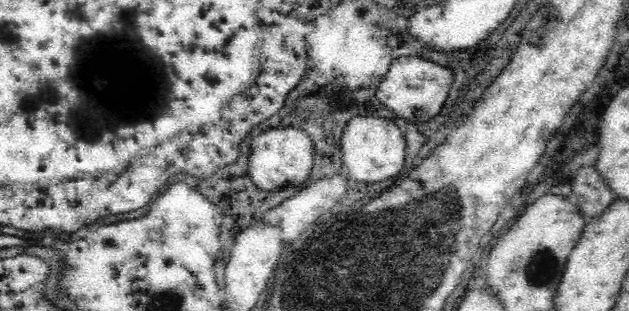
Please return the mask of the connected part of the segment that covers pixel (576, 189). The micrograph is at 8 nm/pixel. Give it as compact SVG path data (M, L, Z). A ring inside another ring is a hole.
M583 168L577 174L577 178L571 182L571 190L568 198L585 225L592 222L593 218L600 218L613 202L613 196L597 180L591 168Z

